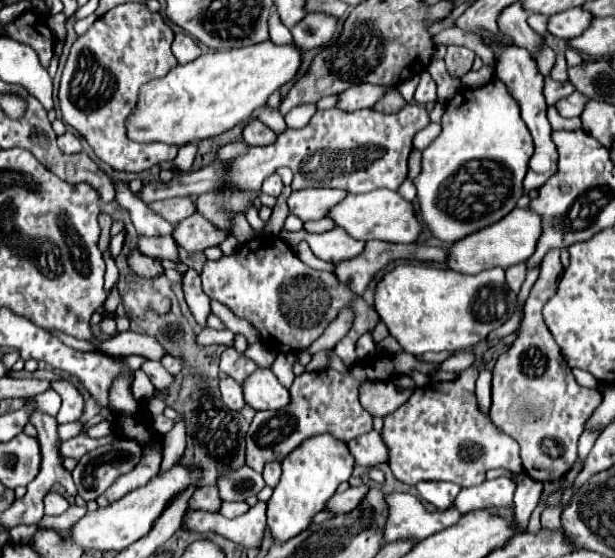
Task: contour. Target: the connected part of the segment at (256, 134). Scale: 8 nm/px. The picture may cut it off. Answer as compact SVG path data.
M260 119L250 121L242 135L248 145L268 145L268 143L274 143L276 139L276 133L270 127L266 127Z

